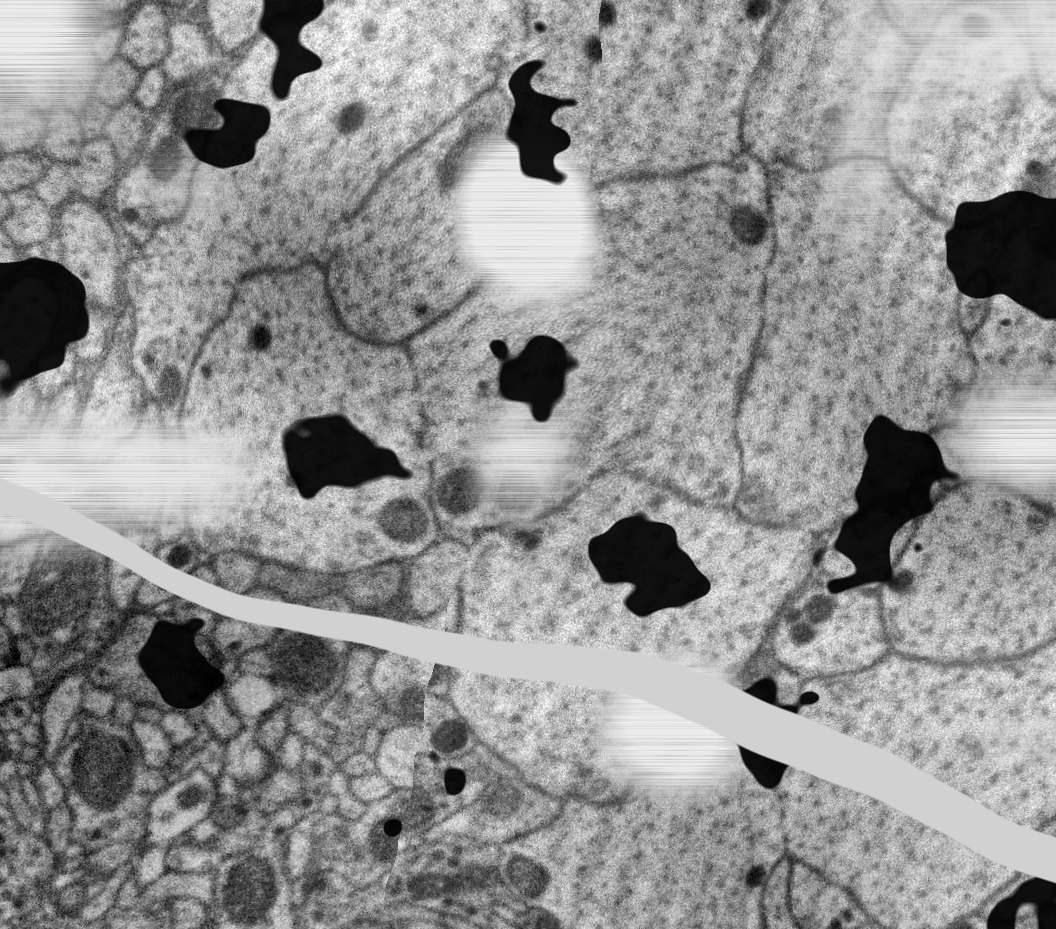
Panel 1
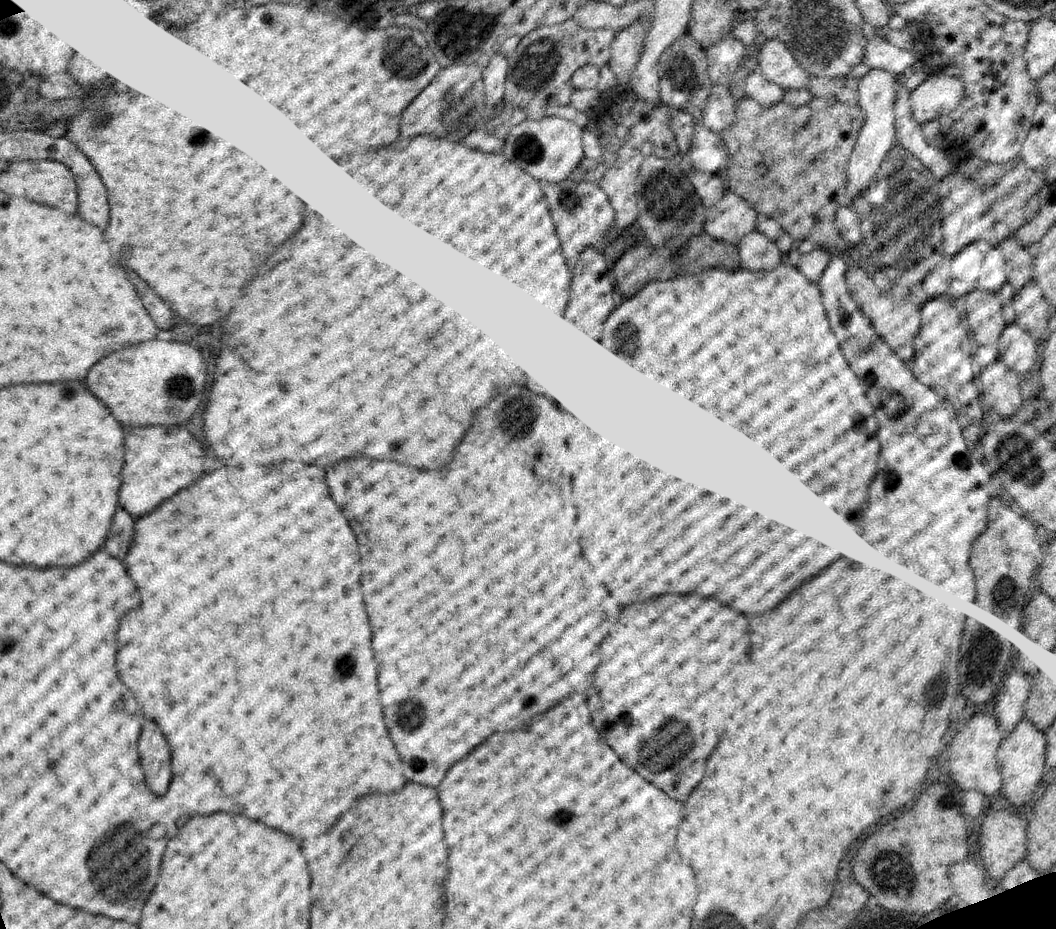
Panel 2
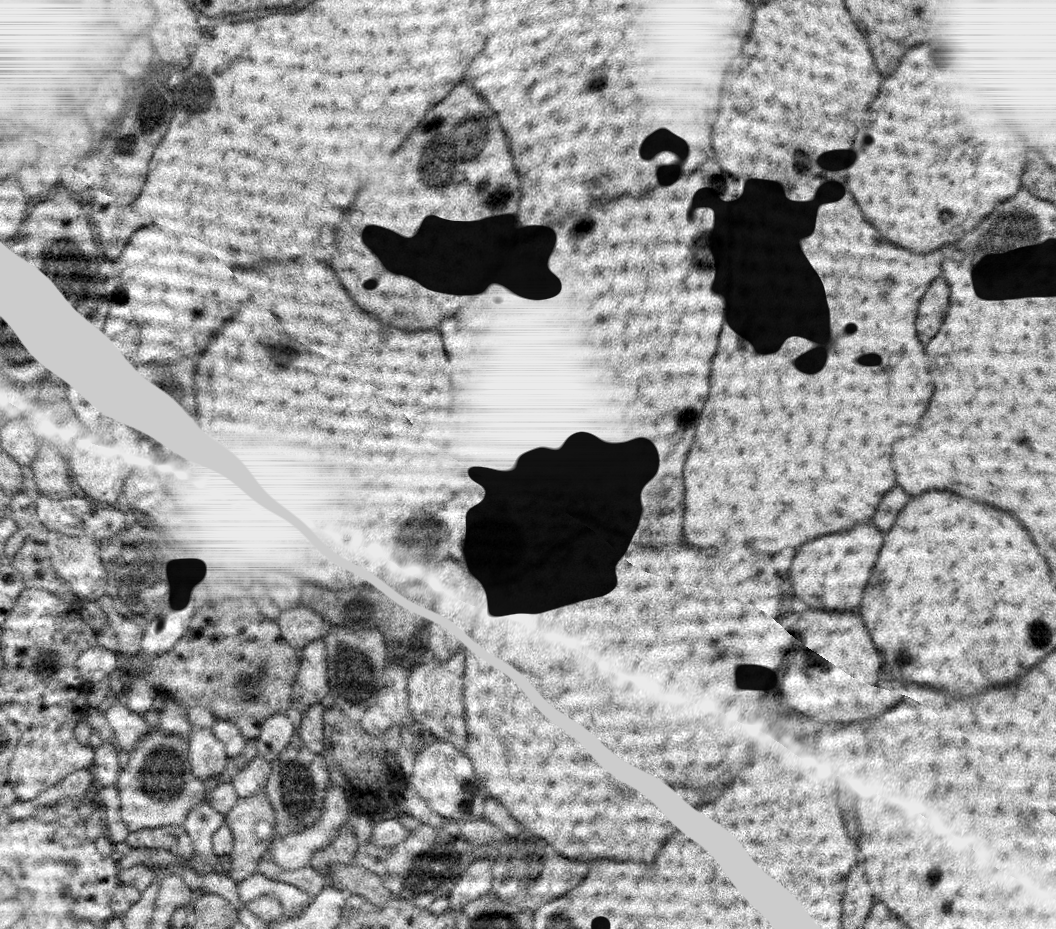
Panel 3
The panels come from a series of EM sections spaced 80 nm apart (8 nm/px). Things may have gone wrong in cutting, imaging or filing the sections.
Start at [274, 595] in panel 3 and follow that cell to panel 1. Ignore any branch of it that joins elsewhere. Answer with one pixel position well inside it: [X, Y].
[239, 573]

